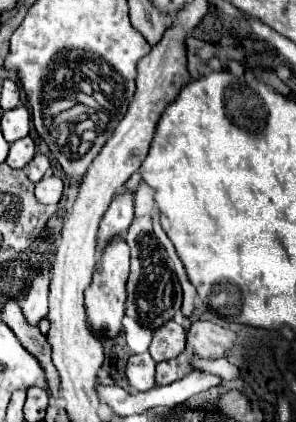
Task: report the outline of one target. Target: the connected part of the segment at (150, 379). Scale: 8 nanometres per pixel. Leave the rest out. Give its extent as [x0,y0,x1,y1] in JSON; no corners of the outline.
[126,353,156,391]

